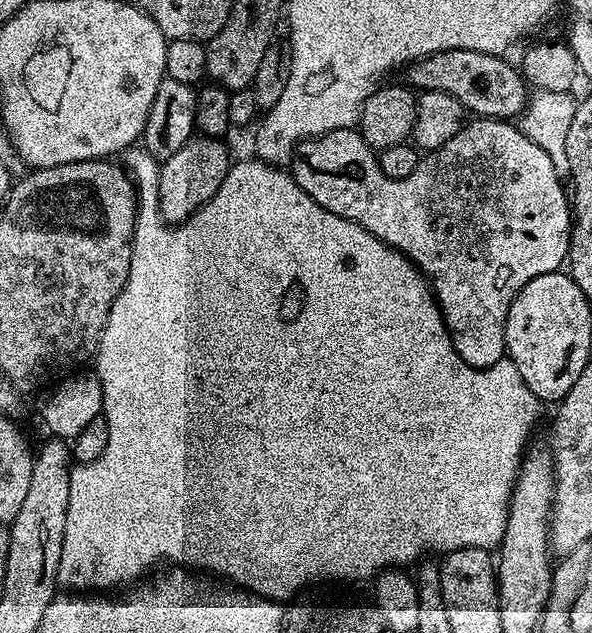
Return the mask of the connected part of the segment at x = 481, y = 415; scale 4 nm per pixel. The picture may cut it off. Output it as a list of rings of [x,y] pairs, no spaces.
[[[131,149],[131,150],[128,150],[128,151],[127,151],[127,152],[126,152],[126,155],[125,155],[125,158],[127,158],[127,163],[126,163],[126,162],[125,162],[125,167],[126,167],[126,170],[127,170],[127,171],[128,171],[128,172],[129,172],[129,174],[130,174],[130,176],[131,176],[131,178],[132,178],[132,180],[133,180],[133,182],[134,182],[134,185],[135,185],[135,189],[136,189],[136,192],[137,192],[137,210],[136,210],[136,213],[135,213],[135,232],[134,232],[134,233],[133,233],[133,241],[132,241],[132,242],[131,242],[131,264],[130,264],[130,265],[129,265],[129,277],[128,277],[128,278],[127,278],[127,280],[126,280],[126,281],[125,281],[125,285],[124,285],[124,286],[123,286],[123,288],[122,288],[122,289],[121,289],[121,293],[120,293],[120,294],[119,294],[119,296],[118,296],[118,297],[117,297],[117,301],[113,301],[113,305],[112,305],[112,306],[111,306],[111,312],[110,312],[110,313],[109,313],[109,317],[108,317],[108,318],[107,318],[107,324],[106,324],[106,325],[105,325],[105,329],[104,329],[104,330],[103,330],[103,332],[102,332],[102,333],[101,333],[101,337],[100,337],[100,338],[99,338],[99,349],[98,349],[98,351],[96,351],[96,352],[95,352],[95,354],[94,354],[94,356],[93,356],[93,364],[94,364],[94,363],[95,363],[95,367],[93,367],[93,374],[95,374],[95,376],[96,376],[96,377],[98,377],[98,378],[99,378],[99,380],[100,380],[100,381],[101,381],[101,393],[102,393],[102,394],[103,394],[103,409],[102,409],[102,412],[101,412],[101,417],[102,417],[102,419],[103,419],[103,420],[105,420],[105,421],[106,421],[106,422],[107,422],[107,424],[108,424],[108,425],[109,425],[109,441],[108,441],[108,442],[107,442],[107,443],[106,443],[106,444],[105,444],[105,453],[101,453],[101,457],[97,457],[97,461],[93,461],[93,462],[92,462],[92,463],[80,463],[80,464],[78,464],[78,465],[75,465],[75,466],[72,466],[72,468],[71,468],[71,476],[70,476],[70,477],[69,477],[69,509],[68,509],[68,510],[67,510],[67,512],[66,512],[66,513],[65,513],[65,537],[64,537],[64,538],[63,538],[63,544],[62,544],[62,545],[61,545],[61,561],[60,561],[60,562],[59,562],[59,568],[58,568],[58,569],[57,569],[57,583],[58,583],[58,586],[59,586],[59,587],[60,587],[60,588],[63,588],[63,589],[66,589],[66,590],[67,590],[67,591],[68,591],[68,592],[71,592],[71,593],[107,593],[107,592],[110,592],[110,591],[107,591],[107,590],[109,590],[109,589],[110,589],[110,587],[119,587],[119,586],[121,586],[121,585],[122,585],[122,583],[127,583],[127,584],[126,584],[126,585],[131,585],[131,584],[134,584],[134,583],[135,583],[135,582],[136,582],[136,581],[139,581],[139,580],[142,580],[142,579],[139,579],[139,578],[141,578],[141,577],[142,577],[142,575],[143,575],[143,574],[145,574],[145,573],[146,573],[146,571],[147,571],[147,570],[149,570],[149,569],[150,569],[150,567],[155,567],[155,566],[157,566],[157,565],[158,565],[158,563],[167,563],[167,564],[163,564],[163,565],[178,565],[178,566],[179,566],[179,567],[180,567],[180,568],[183,568],[183,569],[194,569],[194,570],[195,570],[195,571],[196,571],[196,572],[199,572],[199,573],[210,573],[210,574],[211,574],[211,575],[212,575],[212,576],[215,576],[215,575],[224,575],[224,577],[225,577],[225,578],[227,578],[227,579],[228,579],[228,580],[227,580],[227,579],[224,579],[224,580],[226,580],[226,582],[227,582],[227,583],[228,583],[228,584],[231,584],[231,585],[234,585],[234,586],[235,586],[235,587],[236,587],[236,588],[239,588],[239,589],[242,589],[242,590],[244,590],[244,591],[246,591],[246,592],[248,592],[248,593],[250,593],[250,594],[252,594],[252,595],[261,595],[261,596],[263,596],[263,598],[265,598],[265,599],[273,599],[273,600],[276,600],[276,601],[284,601],[284,600],[283,600],[283,599],[287,599],[287,598],[288,598],[288,599],[287,599],[287,600],[290,600],[290,599],[291,599],[291,598],[292,598],[292,597],[295,597],[295,596],[291,596],[291,597],[290,597],[290,595],[295,595],[295,594],[297,594],[297,593],[298,593],[298,591],[299,591],[299,590],[301,590],[301,589],[302,589],[302,587],[303,587],[303,586],[305,586],[305,585],[306,585],[306,583],[311,583],[311,582],[313,582],[313,581],[314,581],[314,579],[323,579],[323,578],[325,578],[325,577],[326,577],[326,575],[328,575],[328,577],[329,577],[329,578],[331,578],[331,579],[367,579],[367,578],[368,578],[368,579],[367,579],[367,580],[370,580],[370,579],[371,579],[371,578],[372,578],[372,577],[374,577],[374,576],[376,576],[376,575],[378,575],[378,574],[379,574],[379,572],[381,572],[381,571],[386,571],[386,570],[388,570],[388,569],[399,569],[399,568],[402,568],[402,567],[403,567],[403,566],[404,566],[404,565],[407,565],[407,564],[403,564],[403,563],[411,563],[411,562],[413,562],[413,563],[412,563],[412,564],[414,564],[414,563],[415,563],[415,562],[416,562],[416,560],[418,560],[418,559],[419,559],[419,558],[420,558],[420,556],[419,556],[419,557],[418,557],[418,555],[419,555],[419,554],[421,554],[421,553],[422,553],[422,551],[423,551],[423,550],[427,550],[427,551],[440,551],[440,553],[446,553],[446,552],[448,552],[448,551],[456,551],[456,550],[457,550],[457,549],[469,549],[469,548],[470,548],[470,547],[476,547],[476,548],[477,548],[477,549],[481,549],[481,550],[482,550],[482,551],[491,551],[491,550],[492,550],[492,549],[495,549],[495,548],[498,548],[498,546],[499,546],[499,544],[500,544],[500,543],[502,543],[502,541],[503,541],[503,534],[504,534],[504,533],[505,533],[505,529],[506,529],[506,528],[507,528],[507,506],[508,506],[508,505],[510,505],[510,503],[511,503],[511,494],[512,494],[512,493],[513,493],[513,489],[514,489],[514,488],[515,488],[515,478],[517,478],[517,477],[518,477],[518,475],[519,475],[519,465],[520,465],[520,463],[522,463],[522,462],[523,462],[523,456],[524,456],[524,454],[525,454],[525,448],[526,448],[526,447],[527,447],[527,446],[528,446],[528,444],[527,444],[527,445],[526,445],[526,443],[527,443],[527,434],[529,434],[529,433],[530,433],[530,431],[531,431],[531,430],[533,430],[533,429],[534,429],[534,427],[535,427],[535,418],[537,418],[537,417],[538,417],[538,415],[539,415],[539,407],[541,407],[541,403],[540,403],[540,400],[538,400],[538,399],[536,399],[536,398],[535,398],[535,394],[533,394],[533,392],[531,392],[531,390],[529,390],[529,389],[528,389],[528,387],[527,387],[527,386],[526,386],[526,385],[525,385],[525,381],[524,381],[524,380],[523,380],[523,378],[522,378],[522,377],[521,377],[521,373],[517,373],[517,365],[516,365],[516,364],[515,364],[515,362],[514,362],[514,361],[513,361],[513,360],[512,360],[512,359],[511,359],[511,358],[509,358],[509,357],[505,357],[505,358],[503,358],[503,359],[502,359],[502,360],[501,360],[501,361],[497,361],[497,362],[496,362],[496,363],[495,363],[495,364],[493,364],[493,366],[492,366],[492,367],[489,367],[489,368],[486,368],[486,369],[484,369],[484,368],[481,368],[481,367],[470,367],[470,366],[469,366],[469,365],[468,365],[468,364],[467,364],[467,363],[463,363],[463,362],[462,362],[462,361],[461,361],[461,357],[460,357],[460,356],[459,356],[459,354],[458,354],[458,353],[457,353],[457,349],[456,349],[456,348],[455,348],[455,346],[454,346],[454,345],[453,345],[453,341],[452,341],[452,340],[451,340],[451,333],[450,333],[450,331],[448,331],[448,329],[447,329],[447,326],[446,326],[446,325],[445,325],[445,321],[444,321],[444,320],[443,320],[443,314],[441,314],[441,312],[440,312],[440,311],[439,311],[439,304],[438,304],[438,302],[437,302],[437,300],[436,300],[436,298],[435,298],[435,296],[434,296],[434,294],[433,294],[433,292],[432,292],[432,289],[431,289],[431,284],[430,284],[430,283],[428,283],[428,282],[427,282],[427,276],[426,276],[426,275],[424,275],[424,274],[423,274],[423,272],[422,272],[422,271],[420,271],[420,270],[419,270],[419,268],[418,268],[418,267],[416,267],[416,266],[415,266],[415,264],[414,264],[414,263],[412,263],[412,262],[411,262],[411,260],[410,260],[410,259],[408,259],[408,258],[407,258],[407,256],[405,256],[405,255],[403,255],[403,254],[402,254],[402,253],[401,253],[401,252],[399,252],[399,251],[397,251],[397,250],[395,250],[395,248],[393,248],[393,247],[388,247],[388,246],[387,246],[387,244],[386,244],[386,243],[382,243],[382,242],[381,242],[381,241],[380,241],[380,240],[379,240],[379,239],[378,239],[378,238],[377,238],[377,237],[373,237],[373,233],[369,233],[369,232],[368,232],[368,231],[366,231],[366,229],[364,229],[364,228],[363,228],[363,227],[362,227],[362,225],[361,225],[361,224],[360,224],[360,223],[354,223],[354,222],[353,222],[353,221],[349,221],[349,220],[348,220],[348,219],[346,219],[346,218],[345,218],[345,217],[337,217],[337,213],[329,213],[329,209],[325,209],[325,208],[324,208],[324,207],[322,207],[322,206],[321,206],[321,205],[317,205],[317,201],[313,201],[313,197],[309,197],[309,193],[305,193],[305,192],[304,192],[304,191],[303,191],[303,190],[301,190],[301,188],[299,188],[299,186],[297,186],[297,184],[295,184],[295,178],[293,178],[293,177],[292,177],[292,175],[290,175],[290,173],[288,173],[288,172],[287,172],[287,171],[286,171],[286,170],[283,170],[283,169],[280,169],[280,168],[277,168],[277,167],[272,167],[272,166],[271,166],[271,164],[270,164],[270,163],[265,163],[265,162],[262,162],[262,161],[260,161],[260,160],[259,160],[259,159],[258,159],[258,158],[255,158],[255,157],[250,157],[250,158],[251,158],[251,159],[247,159],[247,160],[245,160],[245,161],[244,161],[244,163],[239,163],[239,161],[235,161],[235,162],[232,162],[232,165],[231,165],[231,167],[230,167],[230,169],[228,169],[228,170],[227,170],[227,176],[226,176],[226,177],[225,177],[225,181],[224,181],[224,182],[223,182],[223,184],[222,184],[222,185],[221,185],[221,189],[217,189],[217,193],[216,193],[216,194],[215,194],[215,195],[214,195],[214,196],[213,196],[213,197],[212,197],[212,199],[210,199],[210,201],[208,201],[208,203],[205,203],[205,204],[203,204],[203,206],[202,206],[202,207],[200,207],[200,208],[199,208],[199,210],[197,210],[197,211],[195,211],[195,212],[193,212],[193,214],[191,214],[191,216],[190,216],[190,217],[188,217],[188,219],[187,219],[187,220],[185,220],[185,222],[183,222],[183,223],[180,223],[180,224],[178,224],[178,225],[169,225],[169,224],[168,224],[168,222],[167,222],[167,220],[166,220],[166,219],[164,219],[164,217],[163,217],[163,214],[162,214],[162,213],[161,213],[161,209],[160,209],[160,208],[159,208],[159,168],[160,168],[160,166],[161,166],[161,163],[160,163],[160,160],[157,160],[157,159],[154,159],[154,158],[153,158],[153,156],[152,156],[152,155],[151,155],[151,154],[149,154],[149,153],[148,153],[148,152],[147,152],[147,150],[146,150],[146,149],[138,149],[138,150],[139,150],[139,151],[135,151],[135,150],[136,150],[136,149]]]

